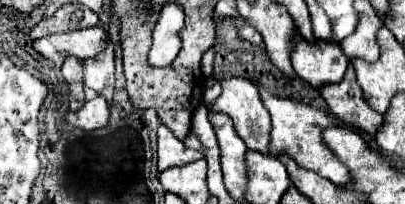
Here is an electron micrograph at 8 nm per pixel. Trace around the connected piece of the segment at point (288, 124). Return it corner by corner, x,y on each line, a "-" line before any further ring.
258,87
262,93
262,101
266,105
266,109
272,115
272,139
270,139
270,155
280,155
280,153
288,153
300,167
316,171
318,175
330,179
334,185
346,185
348,181
352,181
348,167
334,157
334,153
326,147
324,139
322,139
322,131
326,127
334,127
338,125
336,119
320,109
314,109
306,103
296,103
296,101
288,101
288,99
280,99
274,97
272,93
264,91
262,87

